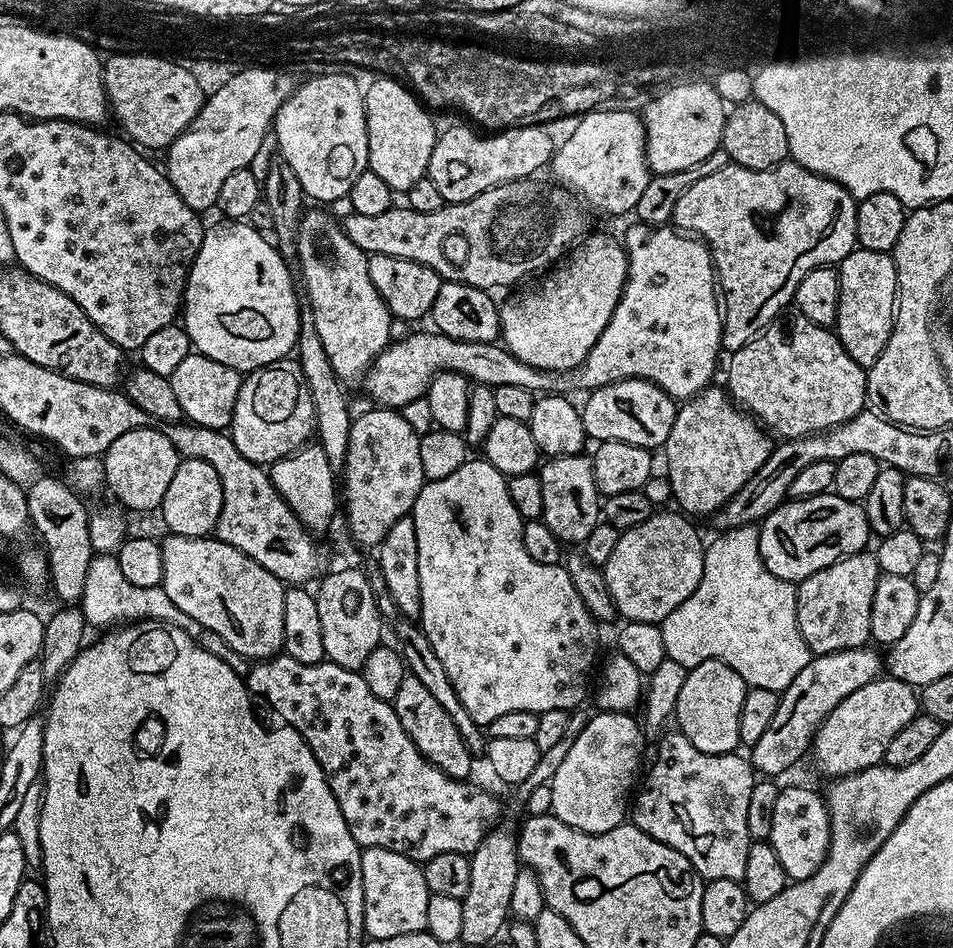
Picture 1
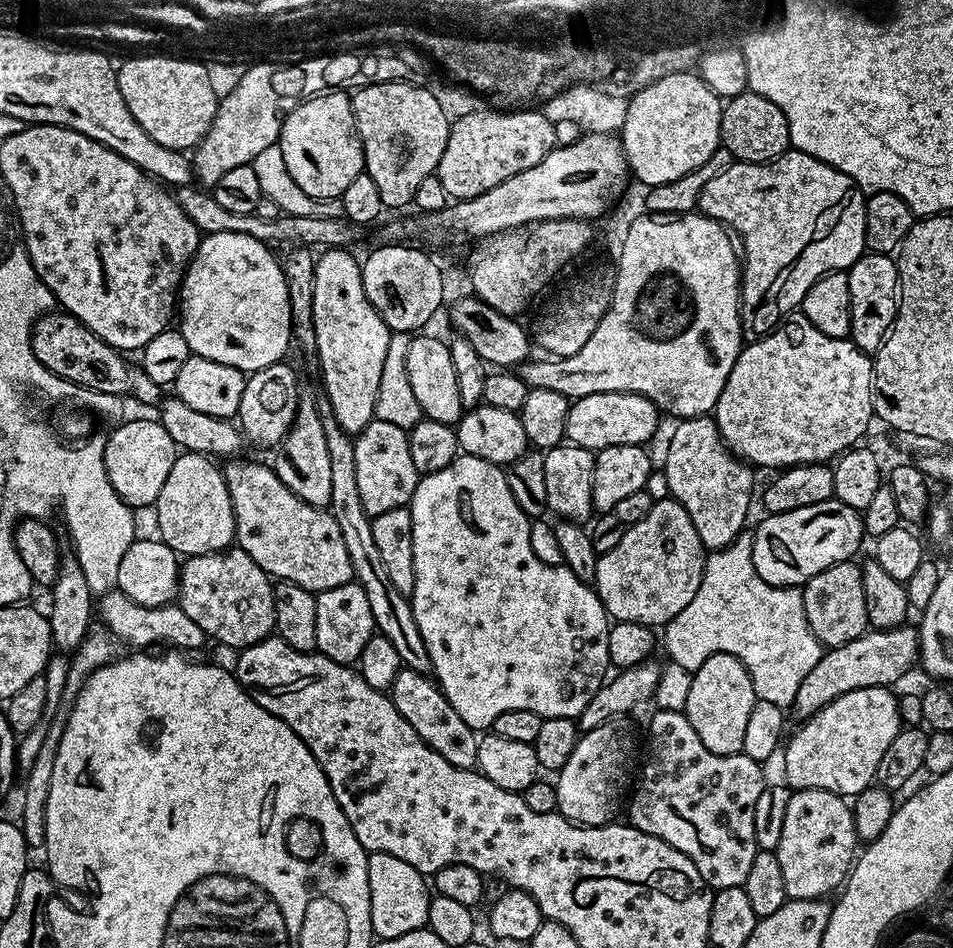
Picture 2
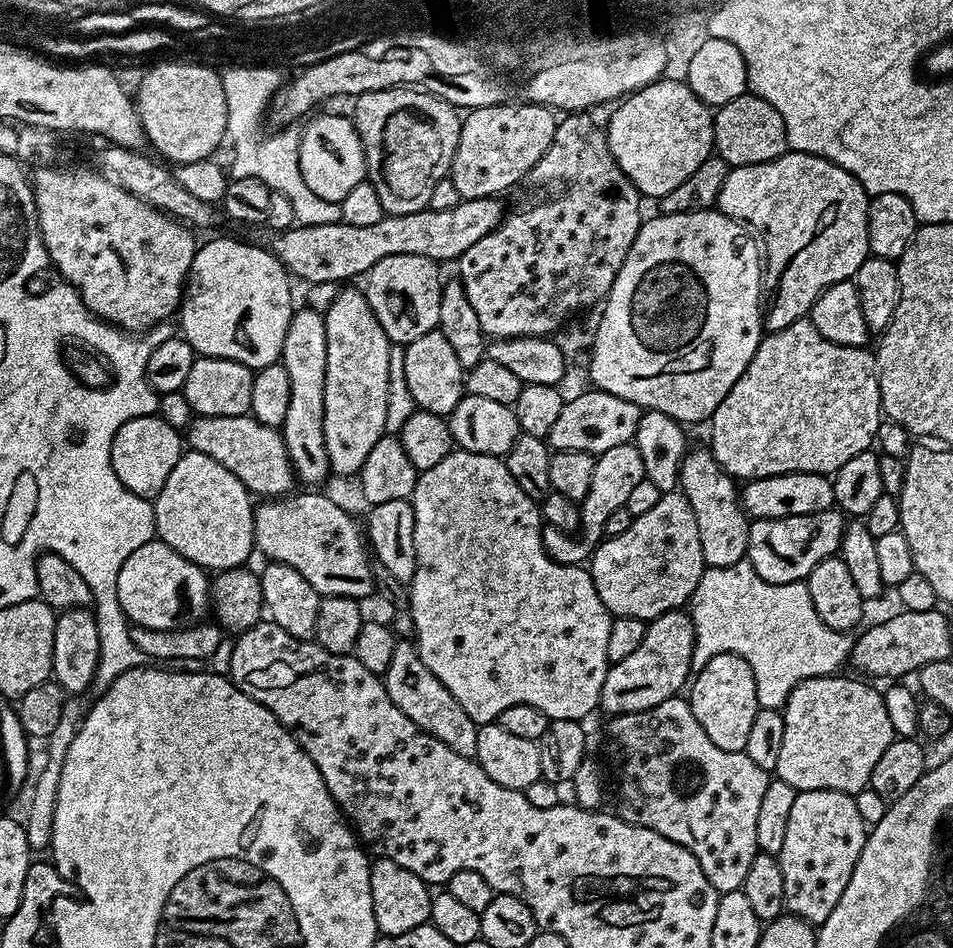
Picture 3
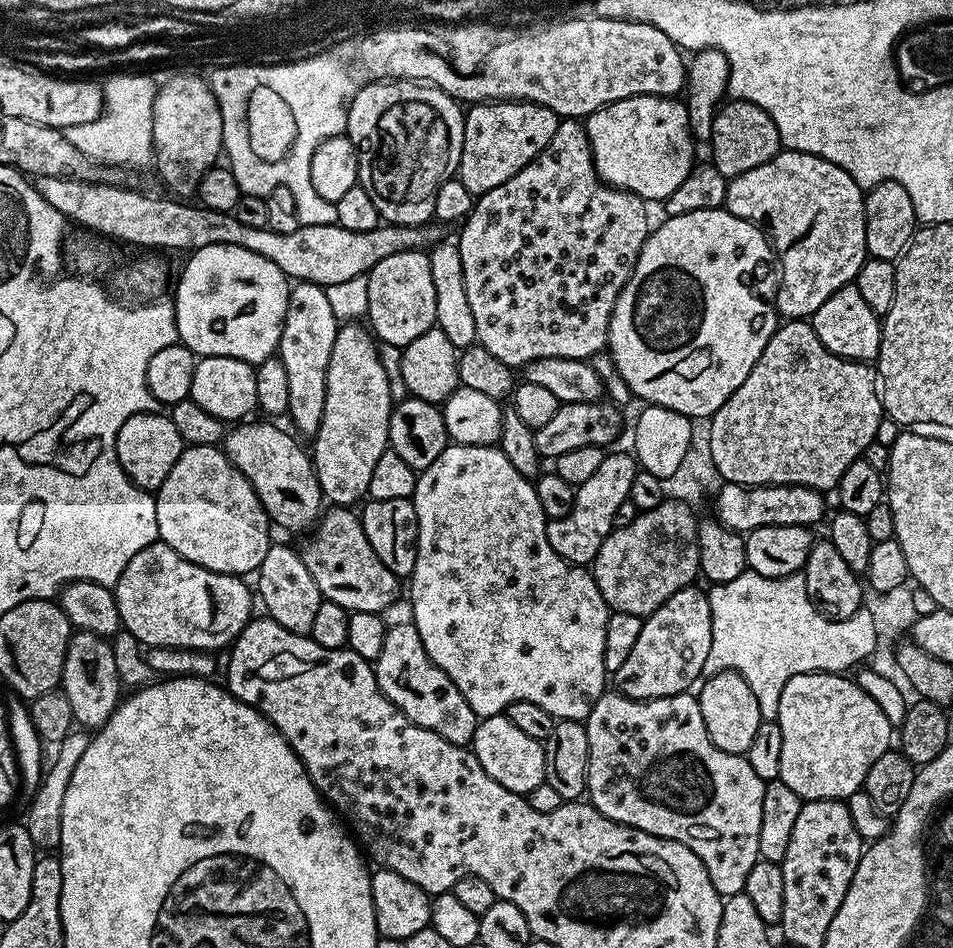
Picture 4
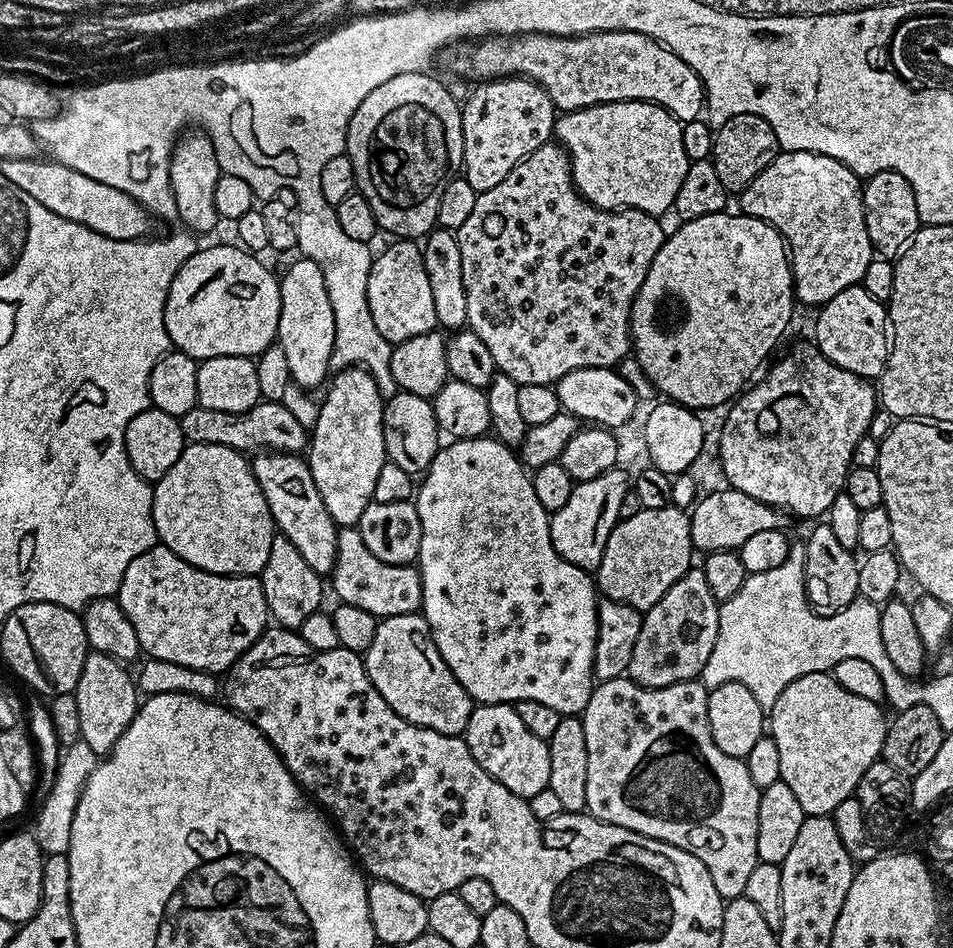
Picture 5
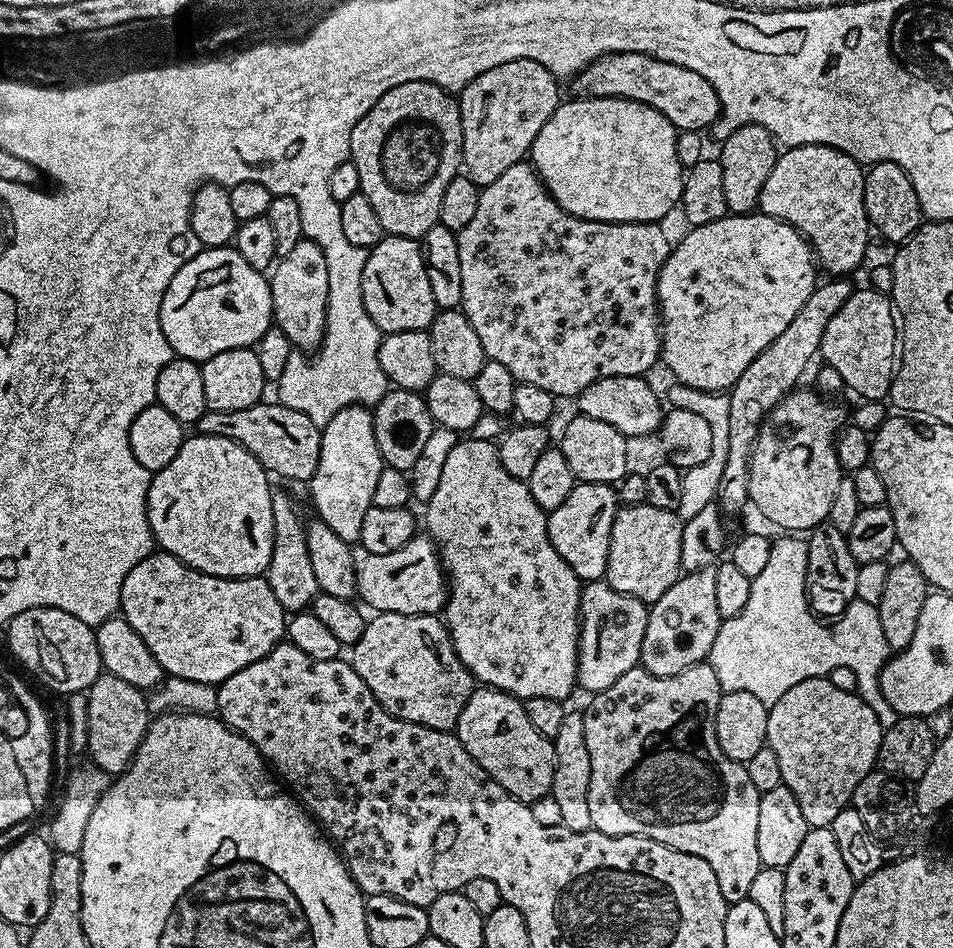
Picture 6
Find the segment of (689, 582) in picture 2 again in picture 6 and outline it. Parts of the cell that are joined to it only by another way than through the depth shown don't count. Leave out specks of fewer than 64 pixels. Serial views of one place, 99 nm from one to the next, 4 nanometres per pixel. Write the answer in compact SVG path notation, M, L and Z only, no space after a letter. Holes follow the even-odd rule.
M650 503L621 507L610 530L610 550L606 579L610 587L622 594L630 594L651 606L662 594L674 586L682 575L682 530L679 516Z

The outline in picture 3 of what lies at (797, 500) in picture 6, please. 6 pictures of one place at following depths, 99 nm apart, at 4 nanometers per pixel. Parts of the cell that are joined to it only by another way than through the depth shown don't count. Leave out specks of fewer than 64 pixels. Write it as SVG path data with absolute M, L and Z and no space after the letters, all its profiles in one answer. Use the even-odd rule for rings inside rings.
M805 318L790 322L790 326L777 332L768 332L761 339L758 350L754 350L754 358L750 358L750 366L746 366L742 378L738 378L738 382L734 382L730 394L726 394L726 398L722 398L718 410L714 410L714 414L710 417L712 425L710 451L712 457L722 466L722 470L740 482L770 478L774 474L790 474L791 472L809 472L828 476L836 473L842 466L846 466L846 462L850 462L850 458L854 458L854 454L862 454L873 447L872 439L875 438L876 431L880 428L880 420L882 421L880 373L876 370L875 351L869 350L867 347L838 346L834 342L822 338L822 334L818 334L818 330L812 325L811 319Z

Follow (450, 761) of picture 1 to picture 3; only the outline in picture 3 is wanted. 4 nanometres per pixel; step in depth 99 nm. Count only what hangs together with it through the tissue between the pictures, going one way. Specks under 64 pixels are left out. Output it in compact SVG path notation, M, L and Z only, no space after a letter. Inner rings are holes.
M397 643L394 658L390 658L390 666L382 677L384 689L390 694L394 706L420 727L420 731L428 736L438 738L438 742L446 742L450 750L463 756L475 757L478 746L477 724L472 721L470 714L458 706L458 698L430 674L430 670L422 662L419 651L411 643ZM409 644L409 645L408 645Z

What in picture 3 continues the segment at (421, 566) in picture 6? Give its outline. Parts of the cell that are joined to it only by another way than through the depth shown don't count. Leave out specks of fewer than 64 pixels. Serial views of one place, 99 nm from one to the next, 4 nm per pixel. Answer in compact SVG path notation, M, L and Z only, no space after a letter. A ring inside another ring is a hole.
M320 490L300 491L304 492L268 498L255 505L255 551L261 552L265 561L298 570L321 597L349 596L351 600L363 601L363 596L374 592L374 581L373 561L361 525L359 528L338 501L323 496Z

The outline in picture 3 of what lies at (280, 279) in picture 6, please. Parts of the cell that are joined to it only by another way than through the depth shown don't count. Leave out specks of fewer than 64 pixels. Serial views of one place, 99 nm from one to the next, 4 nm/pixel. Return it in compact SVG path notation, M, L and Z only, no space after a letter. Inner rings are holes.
M315 307L312 308L304 308L301 312L300 309L293 311L280 351L280 360L286 374L290 374L290 406L286 406L282 435L295 479L299 483L301 480L304 483L301 485L304 486L320 486L320 483L330 476L324 433L326 326L323 315Z

